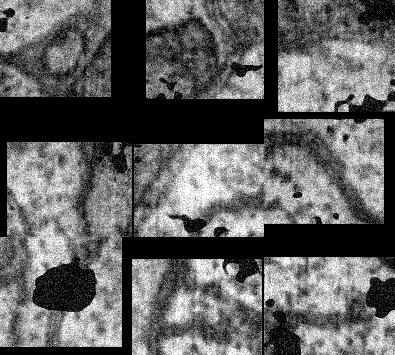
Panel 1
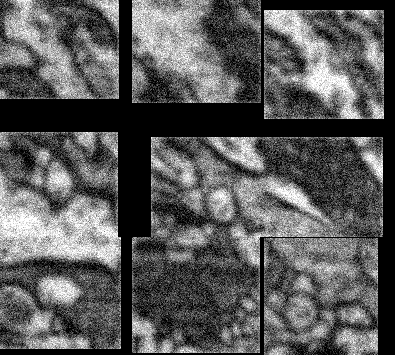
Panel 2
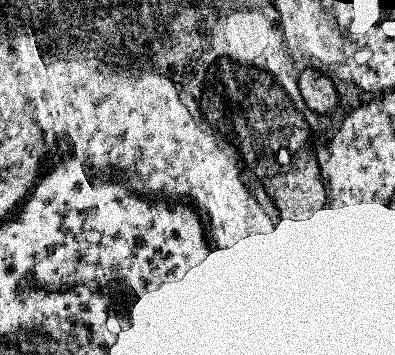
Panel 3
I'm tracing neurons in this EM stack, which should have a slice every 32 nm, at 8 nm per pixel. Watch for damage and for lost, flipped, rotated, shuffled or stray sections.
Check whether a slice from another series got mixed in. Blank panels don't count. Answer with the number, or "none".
2

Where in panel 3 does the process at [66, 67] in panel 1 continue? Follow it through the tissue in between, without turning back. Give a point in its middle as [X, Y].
[319, 96]

